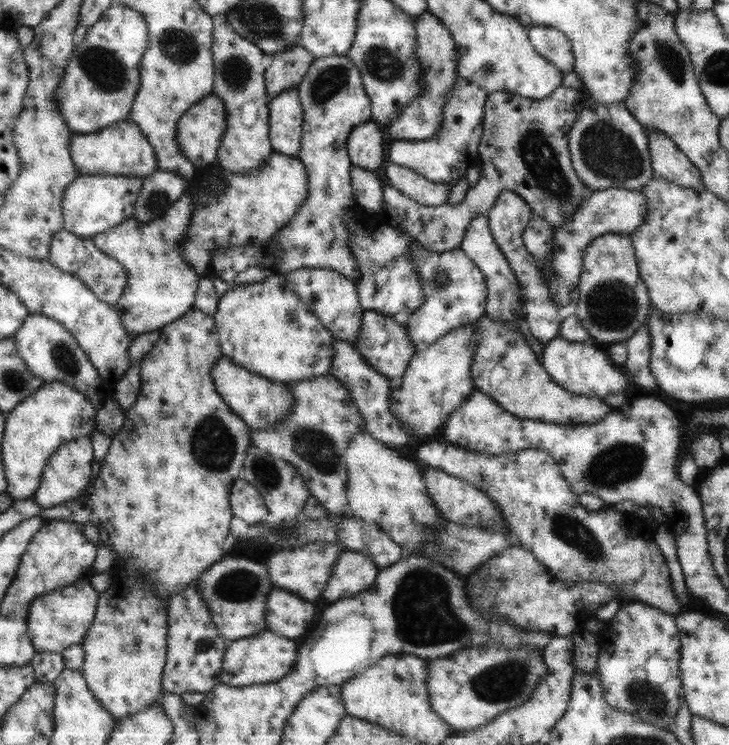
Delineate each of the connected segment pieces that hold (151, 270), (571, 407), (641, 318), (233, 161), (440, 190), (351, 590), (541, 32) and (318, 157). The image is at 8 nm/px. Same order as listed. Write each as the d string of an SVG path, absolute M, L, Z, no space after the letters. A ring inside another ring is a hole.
M185 193L166 209L164 215L148 224L140 224L131 218L91 237L102 252L115 258L125 268L125 290L115 307L120 312L123 328L132 338L159 330L193 308L200 278L183 257L182 248L193 210L193 198Z
M483 314L478 322L470 326L479 336L471 364L471 379L475 390L490 395L510 414L572 426L598 422L610 411L616 411L602 397L576 394L554 382L538 362L536 353L528 345L516 323L494 322L487 314Z
M623 233L602 234L598 238L593 238L585 248L583 267L577 286L577 309L574 315L588 331L592 343L596 346L607 347L609 344L626 342L650 317L652 311L650 296L645 282L640 278L638 263L632 239Z
M224 21L212 31L213 92L224 102L227 112L227 129L220 148L217 163L228 173L254 173L272 155L269 137L269 98L266 94L264 52L247 38L240 36Z
M388 164L384 172L384 176L388 178L388 184L402 194L414 199L416 202L426 206L440 206L446 204L450 199L450 186L444 184L434 184L430 180L426 180L414 170Z
M344 545L341 547L342 554L333 566L332 574L321 594L328 602L340 601L369 590L380 569L366 554L354 552Z
M544 25L526 28L533 49L564 73L573 71L575 62L568 37L559 30Z
M347 54L315 57L297 89L303 110L303 133L298 160L304 164L306 170L308 193L306 200L300 205L294 217L270 240L267 250L274 252L276 272L280 275L286 275L296 269L331 268L356 283L361 277L361 270L349 245L349 232L344 228L344 217L346 217L347 210L351 206L357 209L352 194L352 177L350 177L352 164L348 157L347 138L354 127L361 122L371 120L371 100L366 94L358 67Z

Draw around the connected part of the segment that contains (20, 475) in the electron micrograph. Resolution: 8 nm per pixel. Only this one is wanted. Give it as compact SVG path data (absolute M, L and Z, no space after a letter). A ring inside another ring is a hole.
M45 382L34 394L27 396L5 415L5 430L2 437L1 451L7 480L7 493L14 500L32 498L38 490L42 473L50 455L65 442L81 436L91 436L95 430L95 416L98 405L90 402L81 392L63 382Z

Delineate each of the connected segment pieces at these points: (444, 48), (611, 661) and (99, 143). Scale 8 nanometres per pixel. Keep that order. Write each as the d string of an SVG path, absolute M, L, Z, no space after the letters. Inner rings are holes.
M428 11L415 19L417 59L423 68L423 86L416 100L393 118L387 128L394 140L418 141L436 136L443 121L443 108L455 86L457 78L457 46L454 44L450 30L442 21Z
M631 601L622 602L609 621L605 621L602 633L597 636L599 654L597 674L601 682L602 696L610 706L637 716L658 728L672 728L676 713L681 710L682 685L680 670L680 631L675 615ZM646 670L668 670L668 680L652 684Z
M130 118L93 133L71 133L70 156L76 170L88 176L132 176L143 179L158 170L154 149L145 134Z

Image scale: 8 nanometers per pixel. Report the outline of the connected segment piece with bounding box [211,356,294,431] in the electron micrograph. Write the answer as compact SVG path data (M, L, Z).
M221 356L211 370L211 377L218 394L224 402L247 424L252 431L264 431L277 424L293 407L294 397L285 383L262 378L244 367L238 366L231 358Z

